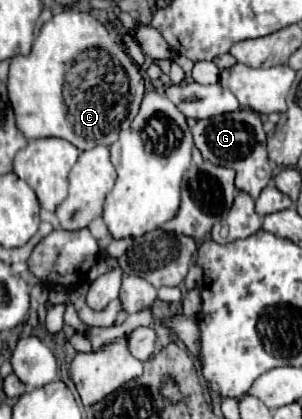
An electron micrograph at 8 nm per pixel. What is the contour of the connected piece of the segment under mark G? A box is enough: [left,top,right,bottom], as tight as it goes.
[193,109,273,199]

